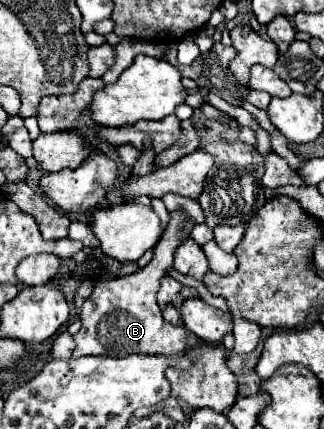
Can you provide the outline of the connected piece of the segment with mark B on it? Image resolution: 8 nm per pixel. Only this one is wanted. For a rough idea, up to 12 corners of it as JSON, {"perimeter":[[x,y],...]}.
{"perimeter":[[170,212],[154,258],[98,282],[72,356],[180,354],[184,326],[156,302],[194,228]]}

